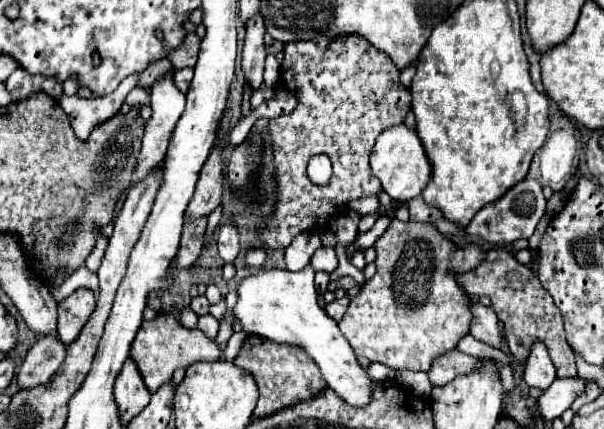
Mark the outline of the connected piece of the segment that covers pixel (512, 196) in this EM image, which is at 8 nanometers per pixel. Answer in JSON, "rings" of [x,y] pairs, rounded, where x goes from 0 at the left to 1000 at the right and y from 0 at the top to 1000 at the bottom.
{"rings":[[[868,417],[851,431],[831,464],[805,478],[772,529],[778,552],[795,552],[815,571],[844,571],[858,557],[877,557],[891,515],[904,497],[904,464],[897,455],[897,431],[884,417]]]}

